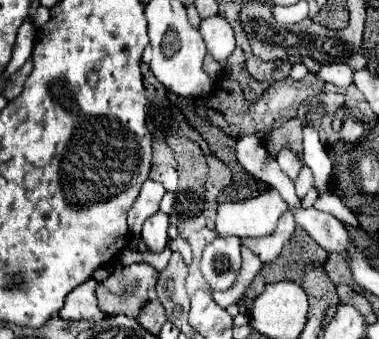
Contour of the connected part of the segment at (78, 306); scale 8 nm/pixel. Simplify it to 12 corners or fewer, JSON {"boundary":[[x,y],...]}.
{"boundary":[[88,279],[64,299],[58,317],[100,321],[98,283]]}

